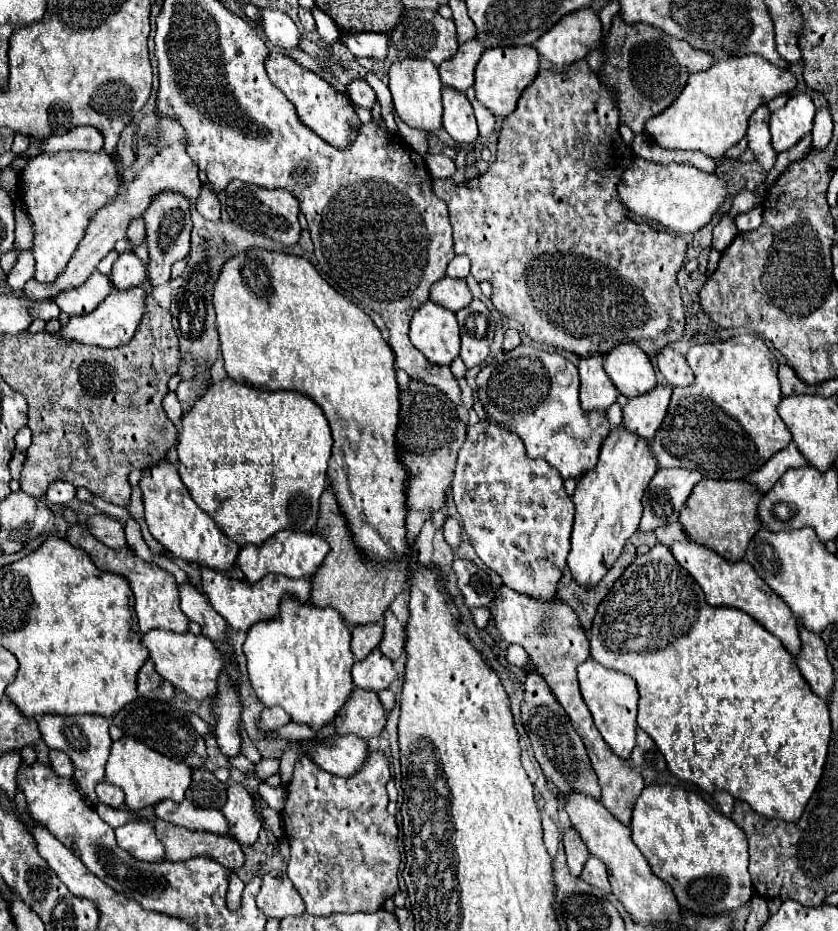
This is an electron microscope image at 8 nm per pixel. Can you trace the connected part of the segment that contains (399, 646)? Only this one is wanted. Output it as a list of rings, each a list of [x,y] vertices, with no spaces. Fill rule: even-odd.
[[[385,611],[385,633],[379,643],[381,653],[391,661],[397,661],[403,653],[403,645],[405,645],[405,625],[399,623],[391,611]]]

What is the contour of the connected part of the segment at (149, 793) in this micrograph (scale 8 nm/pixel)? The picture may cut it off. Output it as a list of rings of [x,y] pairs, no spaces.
[[[121,737],[119,741],[113,741],[113,745],[111,745],[105,779],[111,785],[117,785],[119,789],[123,789],[125,805],[131,811],[139,811],[143,807],[153,807],[165,799],[181,803],[185,797],[185,791],[191,783],[191,773],[193,773],[191,767],[187,767],[183,761],[165,757],[135,739]]]

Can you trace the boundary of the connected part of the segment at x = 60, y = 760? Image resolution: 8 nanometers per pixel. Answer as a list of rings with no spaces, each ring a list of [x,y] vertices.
[[[51,751],[49,759],[51,759],[51,767],[55,769],[55,773],[59,777],[71,777],[73,775],[73,771],[75,771],[73,763],[71,763],[71,759],[63,751]]]

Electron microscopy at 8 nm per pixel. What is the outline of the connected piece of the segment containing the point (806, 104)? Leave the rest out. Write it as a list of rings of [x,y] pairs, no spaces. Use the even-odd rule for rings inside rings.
[[[805,93],[789,95],[785,107],[771,113],[773,149],[781,153],[793,147],[807,133],[811,133],[813,119],[815,119],[815,105],[811,97]]]

